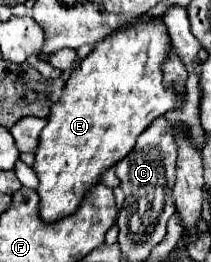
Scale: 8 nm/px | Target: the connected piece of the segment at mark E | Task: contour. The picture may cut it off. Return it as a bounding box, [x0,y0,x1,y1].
[32,19,176,223]

